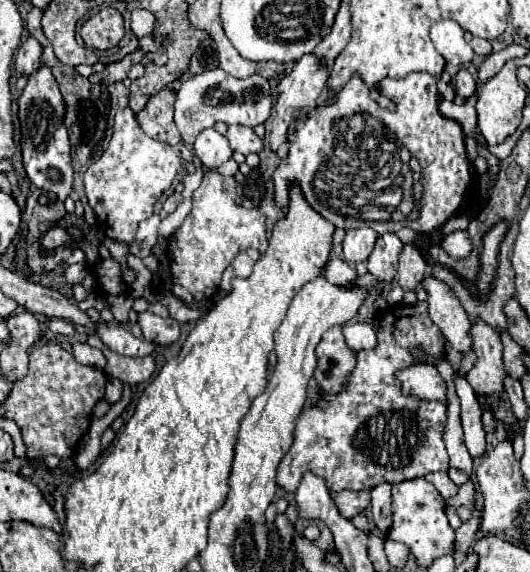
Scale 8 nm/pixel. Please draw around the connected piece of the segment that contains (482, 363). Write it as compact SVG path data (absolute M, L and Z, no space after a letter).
M476 320L470 328L470 336L478 362L472 366L472 370L466 372L466 380L484 406L494 406L500 402L498 394L502 394L502 380L506 374L500 334L484 320Z

